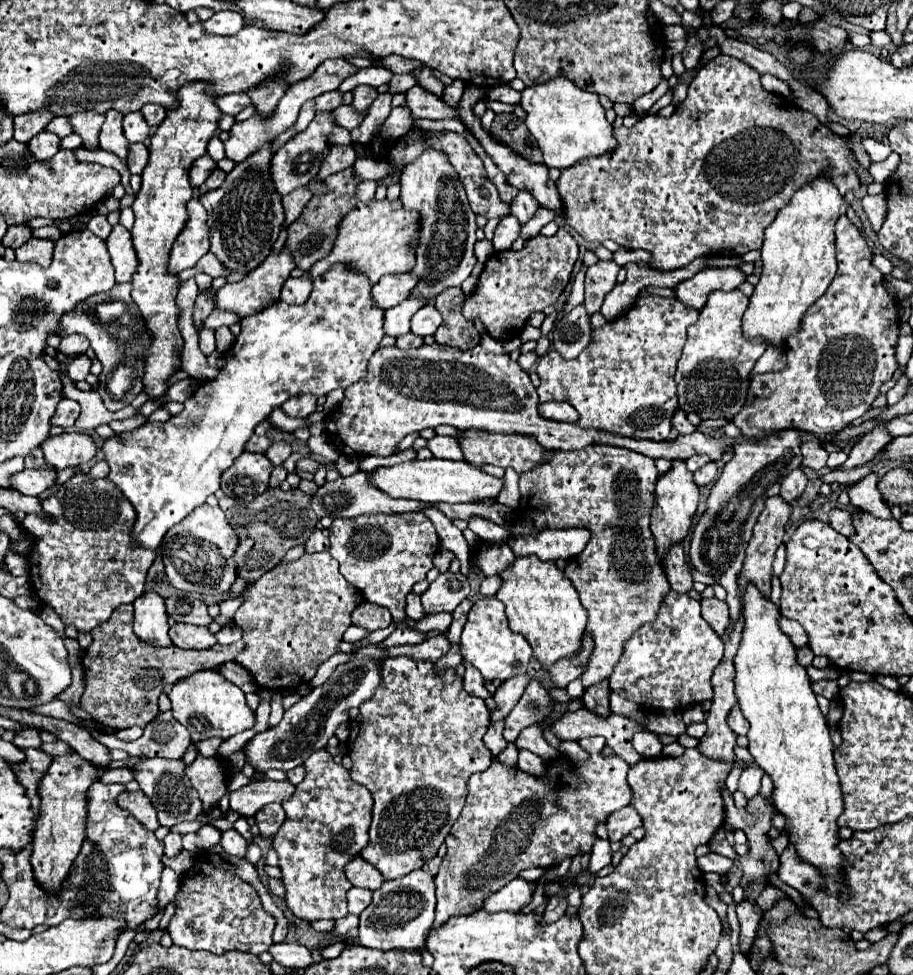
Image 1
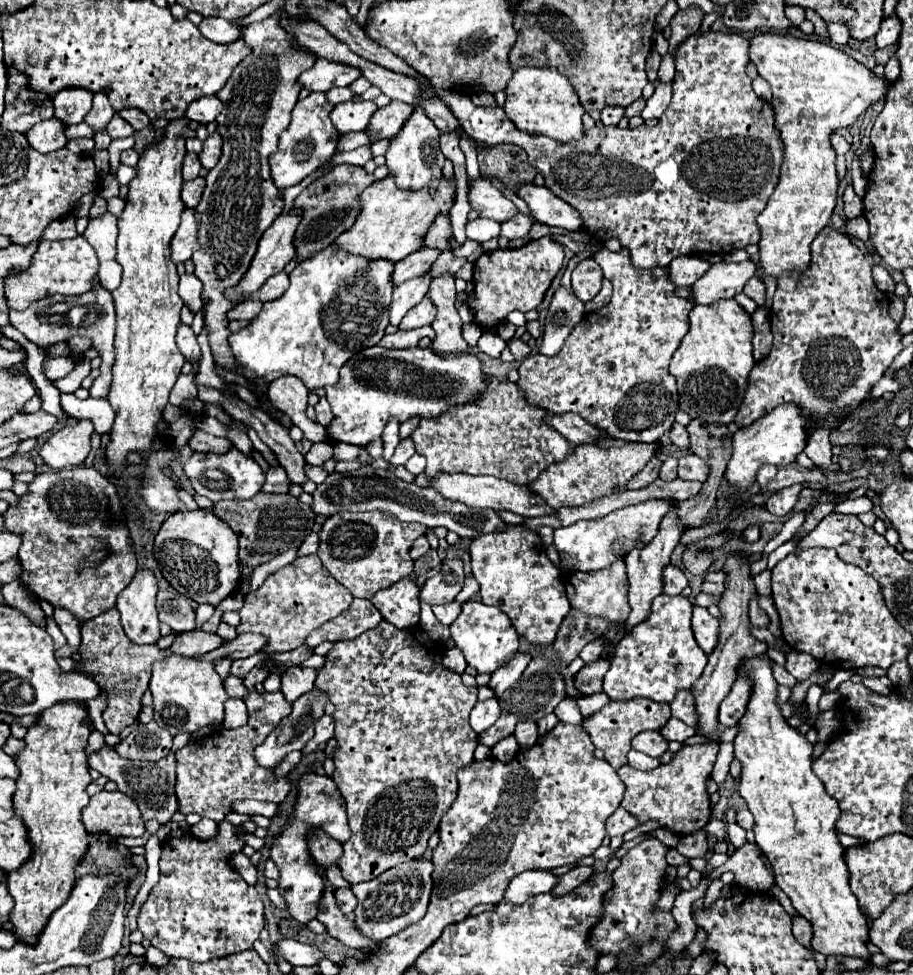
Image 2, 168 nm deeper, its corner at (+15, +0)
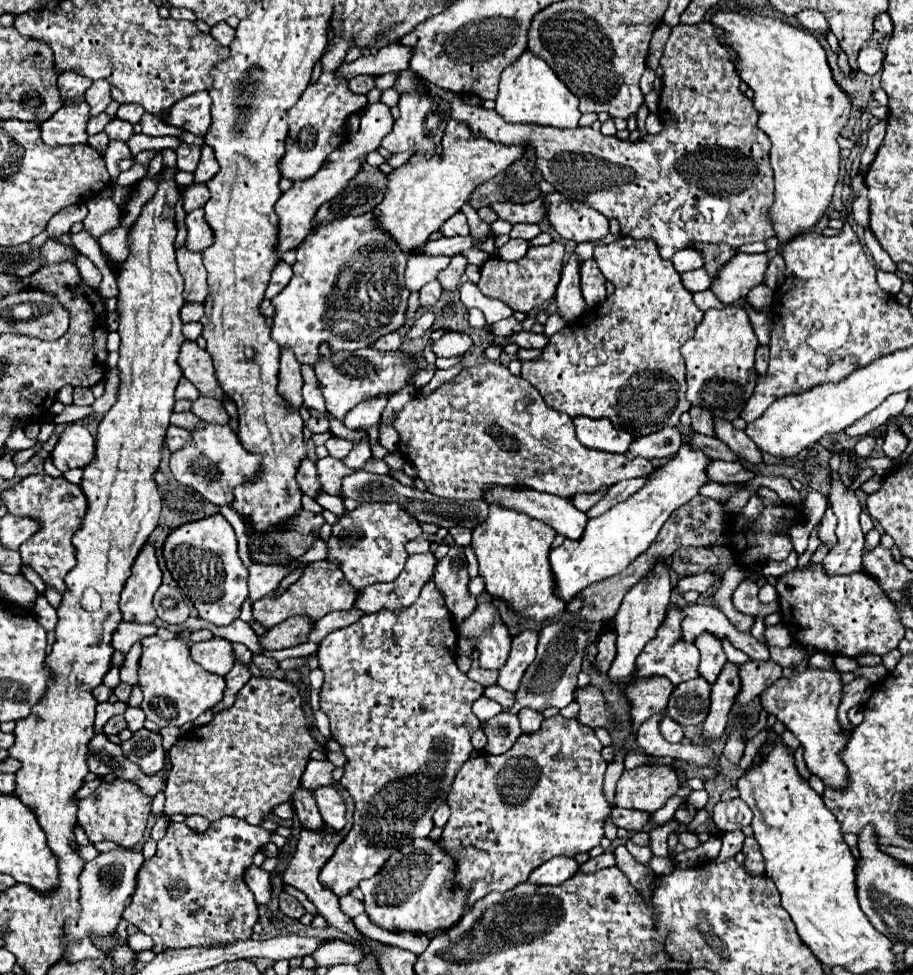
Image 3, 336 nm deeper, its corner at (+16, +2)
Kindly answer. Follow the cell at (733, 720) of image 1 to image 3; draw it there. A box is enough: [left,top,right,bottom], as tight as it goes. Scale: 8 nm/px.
[736,660,782,706]

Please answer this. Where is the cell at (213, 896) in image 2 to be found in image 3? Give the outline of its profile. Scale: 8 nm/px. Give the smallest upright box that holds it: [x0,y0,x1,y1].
[122,816,268,948]

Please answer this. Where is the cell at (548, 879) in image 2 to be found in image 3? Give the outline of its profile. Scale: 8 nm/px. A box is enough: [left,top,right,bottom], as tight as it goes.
[530,856,580,884]

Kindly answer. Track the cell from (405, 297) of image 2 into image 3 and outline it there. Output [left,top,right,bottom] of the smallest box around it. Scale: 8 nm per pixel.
[406,248,448,292]

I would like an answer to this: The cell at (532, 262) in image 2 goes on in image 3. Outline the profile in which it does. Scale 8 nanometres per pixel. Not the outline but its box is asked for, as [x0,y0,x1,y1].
[478,242,564,314]

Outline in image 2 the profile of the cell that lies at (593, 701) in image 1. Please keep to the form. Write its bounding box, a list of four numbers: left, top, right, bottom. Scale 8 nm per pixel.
[575,660,609,696]

